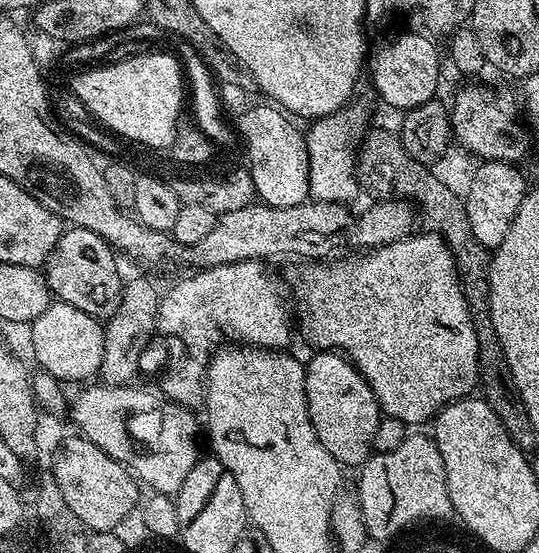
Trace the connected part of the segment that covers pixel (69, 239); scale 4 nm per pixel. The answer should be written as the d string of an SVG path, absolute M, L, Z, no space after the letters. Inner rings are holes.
M69 226L61 230L42 270L48 287L59 302L74 305L74 309L82 309L82 313L90 313L95 319L106 321L114 309L118 309L125 284L125 280L120 279L120 267L115 257L113 248L105 239L98 237L98 233Z

